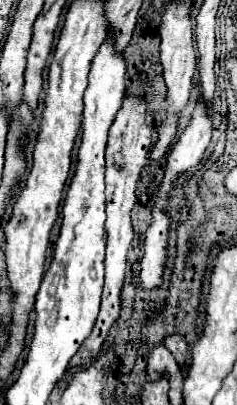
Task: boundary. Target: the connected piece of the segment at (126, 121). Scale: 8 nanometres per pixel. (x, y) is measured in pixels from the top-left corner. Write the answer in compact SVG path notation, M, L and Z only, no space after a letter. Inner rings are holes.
M125 97L123 107L117 111L117 117L109 129L109 141L105 151L105 185L107 185L107 257L105 257L105 285L103 285L103 301L101 311L97 317L97 323L93 327L93 333L85 339L85 343L79 347L75 357L71 359L69 367L89 367L101 353L101 347L107 339L109 329L119 321L121 311L121 289L125 281L125 263L127 263L127 251L133 239L133 227L131 227L131 209L135 205L135 187L141 169L147 165L147 155L153 143L153 131L147 125L147 103L141 97Z

